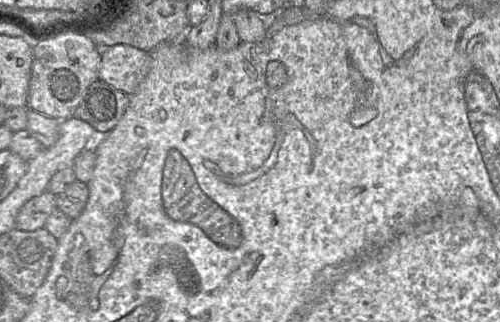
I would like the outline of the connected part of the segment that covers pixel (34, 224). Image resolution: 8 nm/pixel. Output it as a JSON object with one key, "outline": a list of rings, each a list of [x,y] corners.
{"outline":[[[44,191],[20,208],[16,216],[16,229],[35,231],[44,228],[47,218],[56,210],[58,210],[56,195]]]}

